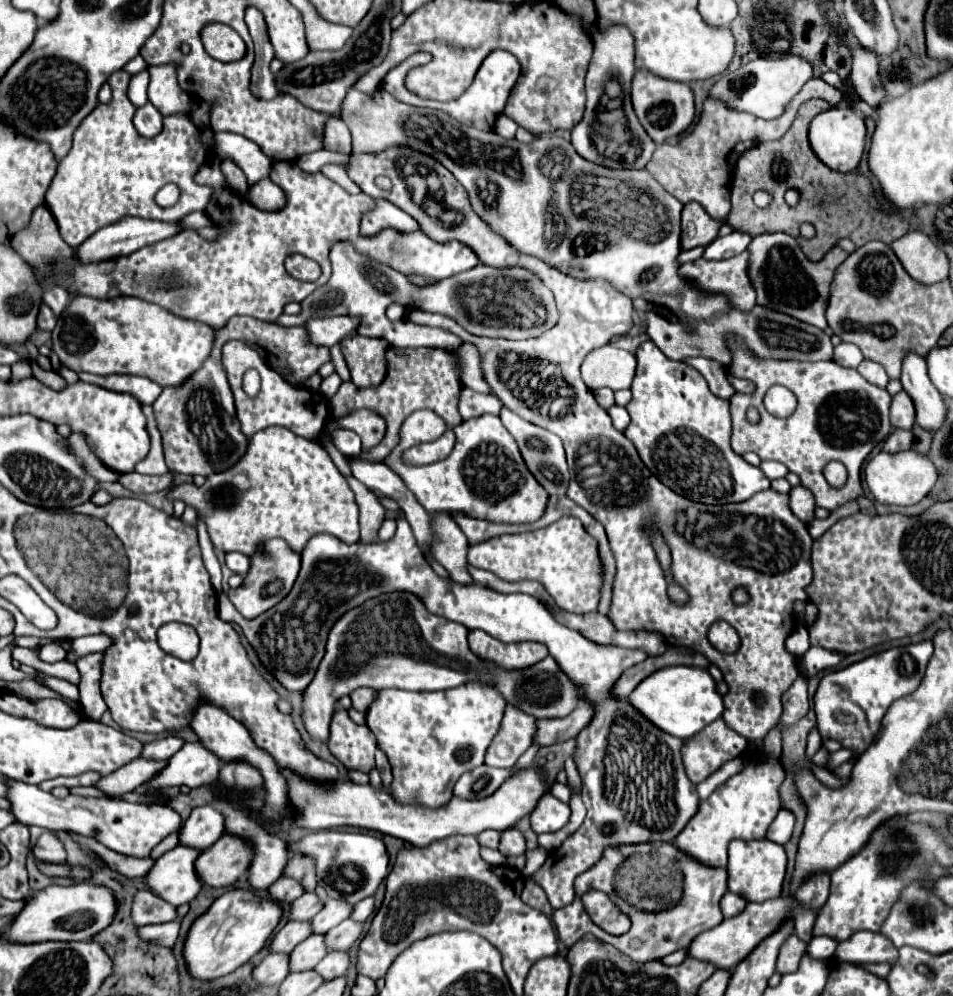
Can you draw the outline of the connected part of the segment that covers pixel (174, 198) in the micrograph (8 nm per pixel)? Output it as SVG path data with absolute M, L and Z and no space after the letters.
M165 184L159 192L157 192L157 202L161 206L173 206L177 204L181 198L181 188L177 184Z

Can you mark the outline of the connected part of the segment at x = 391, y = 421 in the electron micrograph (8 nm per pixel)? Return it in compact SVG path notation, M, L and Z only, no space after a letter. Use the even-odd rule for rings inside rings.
M389 348L387 360L389 360L389 370L383 384L379 384L377 388L359 390L353 382L343 382L337 394L329 400L333 418L343 418L349 412L359 410L361 402L363 404L367 402L367 410L377 412L387 424L385 436L377 446L369 450L361 450L359 456L349 456L349 460L357 458L357 460L381 462L391 452L391 448L399 442L399 428L403 420L415 410L429 408L437 412L445 420L445 424L449 424L449 428L455 428L457 424L463 422L463 418L457 412L457 396L461 390L461 380L457 372L457 358L453 356L453 352L441 348Z

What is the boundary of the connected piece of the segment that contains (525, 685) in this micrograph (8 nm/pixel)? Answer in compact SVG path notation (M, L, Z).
M411 592L377 596L341 616L328 636L319 668L321 676L315 676L303 690L301 720L309 736L321 742L329 738L329 724L337 700L361 686L377 690L447 690L467 682L479 682L493 686L507 704L531 716L553 714L555 718L567 716L579 704L577 688L569 684L569 678L557 668L551 656L523 670L503 670L493 660L479 658L469 650L465 626L433 616L421 598Z

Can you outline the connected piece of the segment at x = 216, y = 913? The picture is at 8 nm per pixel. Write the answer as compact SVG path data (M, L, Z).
M247 890L225 892L211 904L211 908L205 914L195 918L187 932L183 944L183 958L189 974L195 980L213 980L233 972L265 946L279 918L281 910L269 898L259 898Z

